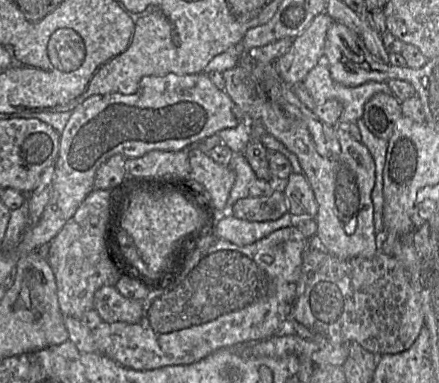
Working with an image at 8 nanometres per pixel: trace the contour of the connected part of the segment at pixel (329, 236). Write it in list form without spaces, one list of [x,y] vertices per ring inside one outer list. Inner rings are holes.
[[[255,61],[253,71],[237,65],[222,72],[224,91],[244,113],[249,122],[261,122],[271,134],[298,158],[302,173],[313,189],[318,213],[315,217],[315,241],[329,254],[340,258],[371,258],[379,251],[374,229],[374,205],[371,198],[375,184],[375,163],[368,148],[353,139],[342,127],[328,126],[313,115],[280,77],[276,64]],[[357,216],[357,228],[348,234],[345,225]]]

